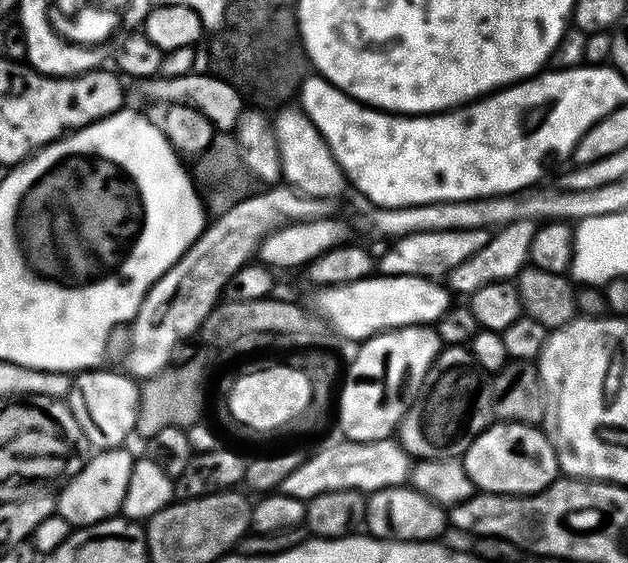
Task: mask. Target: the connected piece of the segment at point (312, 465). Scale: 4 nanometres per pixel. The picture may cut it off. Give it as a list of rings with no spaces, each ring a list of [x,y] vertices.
[[[385,438],[379,442],[352,442],[341,440],[334,442],[331,446],[326,446],[323,450],[315,452],[311,458],[307,457],[295,468],[284,481],[282,481],[281,493],[291,494],[293,498],[309,500],[323,494],[329,490],[357,490],[359,492],[373,492],[383,490],[389,486],[401,486],[410,477],[412,469],[412,459],[403,446],[398,445],[397,441]]]

